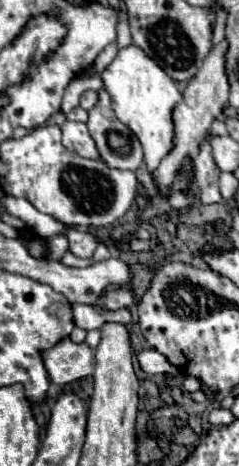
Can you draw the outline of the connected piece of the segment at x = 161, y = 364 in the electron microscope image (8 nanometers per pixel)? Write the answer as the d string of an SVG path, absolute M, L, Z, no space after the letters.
M148 348L148 350L142 350L138 352L138 362L140 362L140 368L142 372L146 374L178 374L180 370L176 366L172 366L160 352L156 352L154 348Z

